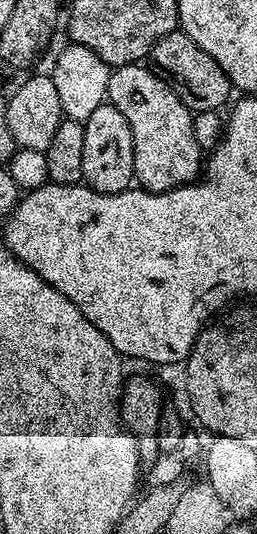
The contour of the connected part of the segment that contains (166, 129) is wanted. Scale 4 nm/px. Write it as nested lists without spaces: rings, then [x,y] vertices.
[[[144,64],[115,67],[108,75],[107,101],[130,124],[130,136],[134,136],[135,181],[139,189],[157,194],[201,177],[202,151],[198,140],[194,140],[193,111],[178,100],[155,70]]]

